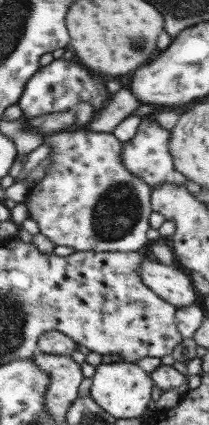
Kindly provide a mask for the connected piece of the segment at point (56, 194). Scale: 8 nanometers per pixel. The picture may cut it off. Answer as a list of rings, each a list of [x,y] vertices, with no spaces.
[[[84,128],[45,134],[44,145],[50,147],[46,173],[33,187],[28,189],[26,206],[29,218],[38,224],[39,233],[46,236],[55,246],[72,247],[76,252],[119,252],[136,251],[146,243],[149,228],[151,189],[138,177],[130,175],[120,161],[120,142],[112,132],[91,132]]]

